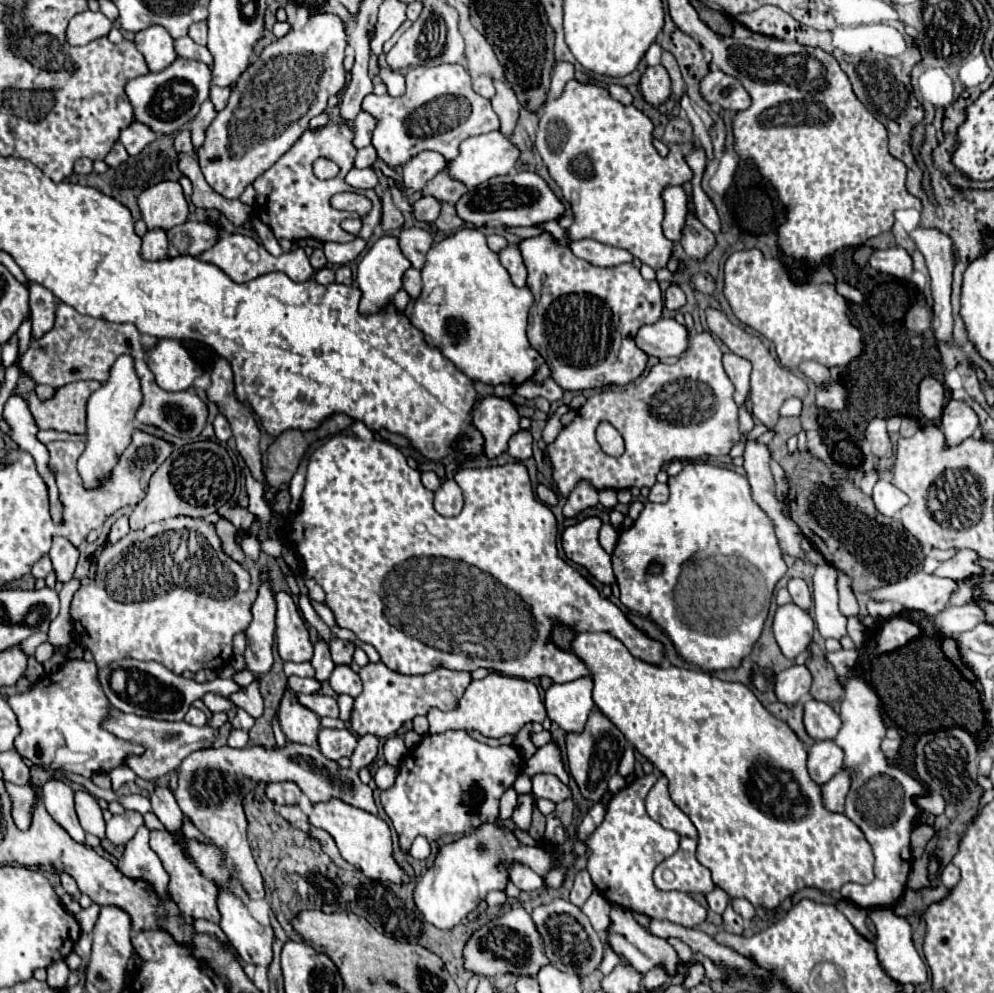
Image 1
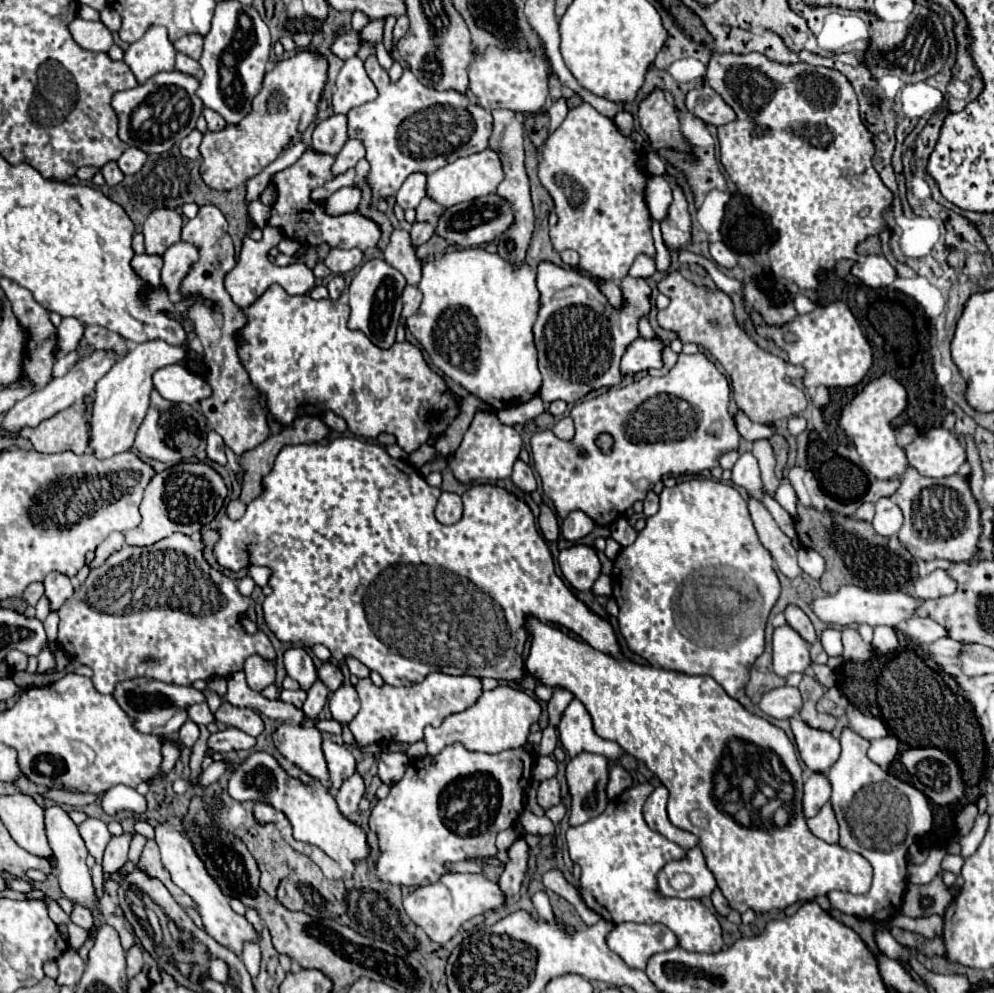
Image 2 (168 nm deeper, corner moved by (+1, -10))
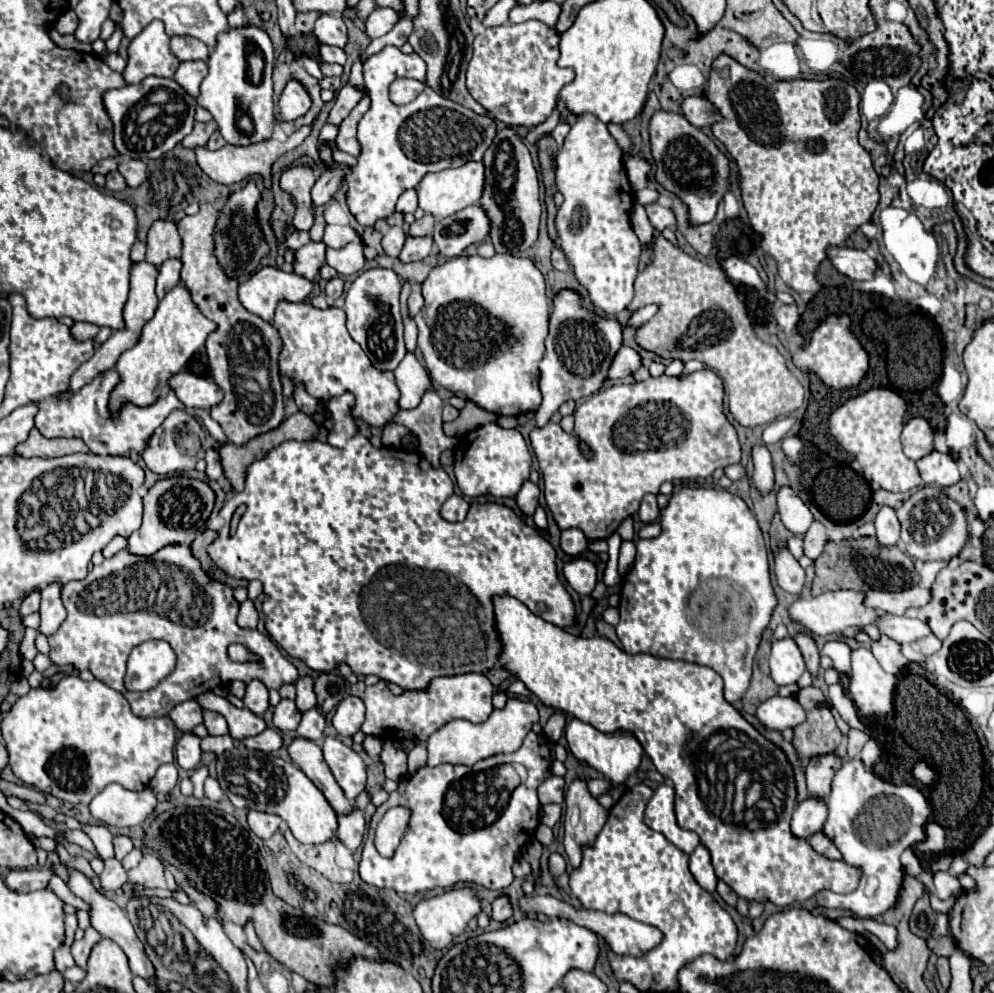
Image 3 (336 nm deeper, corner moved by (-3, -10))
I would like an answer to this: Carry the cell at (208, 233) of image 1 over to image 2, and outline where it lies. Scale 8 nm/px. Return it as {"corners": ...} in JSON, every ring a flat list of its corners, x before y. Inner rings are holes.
{"corners":[[180,241,172,245,164,255,164,267,162,267,162,279,160,285,168,291,169,299,172,302,181,300,179,294,180,281,186,277,192,263,196,263,196,247]]}

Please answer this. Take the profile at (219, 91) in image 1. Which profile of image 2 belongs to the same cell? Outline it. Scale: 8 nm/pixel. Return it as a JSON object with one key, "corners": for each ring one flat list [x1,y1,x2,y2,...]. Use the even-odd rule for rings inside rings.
{"corners":[[204,109,204,117,206,117,206,123,208,123,208,131,222,131,226,127,224,119,218,113,212,113,210,109]]}

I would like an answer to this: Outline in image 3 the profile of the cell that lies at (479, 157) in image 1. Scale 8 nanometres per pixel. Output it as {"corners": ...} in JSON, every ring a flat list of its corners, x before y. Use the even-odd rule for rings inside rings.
{"corners":[[468,161,458,169,444,169,438,173,428,173,418,185,418,201,424,211,432,213,436,219,444,219,468,205,478,203,482,191,484,191,484,163]]}

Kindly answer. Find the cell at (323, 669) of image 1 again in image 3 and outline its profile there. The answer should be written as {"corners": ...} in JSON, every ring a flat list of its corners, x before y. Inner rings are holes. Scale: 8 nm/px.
{"corners":[[312,707,308,709,308,713,302,715,302,721,296,729,296,733,300,737,306,737,306,739,312,739,312,741,322,741,324,737,324,727,326,727,326,719,324,719,324,713,320,713,320,707]]}

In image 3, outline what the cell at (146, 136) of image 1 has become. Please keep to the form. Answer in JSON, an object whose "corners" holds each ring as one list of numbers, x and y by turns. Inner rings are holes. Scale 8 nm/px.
{"corners":[[124,159,118,165,118,171,126,179,128,187,138,187,146,179,146,163,136,159]]}

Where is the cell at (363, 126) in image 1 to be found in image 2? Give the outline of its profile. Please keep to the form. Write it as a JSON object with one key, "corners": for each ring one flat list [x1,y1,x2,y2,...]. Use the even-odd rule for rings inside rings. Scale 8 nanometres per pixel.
{"corners":[[346,141,346,145,342,147,342,151,336,155,334,165,332,165,332,175,342,175,346,173,350,167,354,167,360,159,364,157,364,145,360,145,360,141]]}

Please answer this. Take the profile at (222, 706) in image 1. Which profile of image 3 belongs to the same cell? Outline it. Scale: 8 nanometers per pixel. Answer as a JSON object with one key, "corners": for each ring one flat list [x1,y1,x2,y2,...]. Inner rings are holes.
{"corners":[[184,701,170,711,170,719,174,721,174,725,180,731,192,731,196,725,202,723,202,719,204,719,202,713,204,711,196,701]]}

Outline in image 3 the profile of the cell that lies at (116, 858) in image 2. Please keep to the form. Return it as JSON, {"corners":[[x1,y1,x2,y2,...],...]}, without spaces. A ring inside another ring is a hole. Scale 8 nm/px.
{"corners":[[116,857,106,859,106,867,100,873,100,881,102,881,102,889,108,889,108,891,116,891,128,881,126,869,122,867,122,863]]}

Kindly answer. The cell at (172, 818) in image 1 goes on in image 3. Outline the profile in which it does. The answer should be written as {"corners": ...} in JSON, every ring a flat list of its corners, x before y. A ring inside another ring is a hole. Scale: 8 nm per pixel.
{"corners":[[186,881,186,885,180,883,178,887,180,887,180,891,184,891,192,899,192,903,204,915,204,921,208,921,212,917,218,919,218,905,216,905,216,901,212,901,212,897,204,897,204,893,200,893,194,885,190,885,190,881]]}

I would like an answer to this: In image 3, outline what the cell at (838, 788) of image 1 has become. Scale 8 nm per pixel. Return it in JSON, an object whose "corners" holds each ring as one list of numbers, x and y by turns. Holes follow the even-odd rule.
{"corners":[[824,831,814,833,812,837,808,837,808,841,814,847,814,851,818,851,830,859,840,859,840,851,836,849,836,845,832,845,832,839]]}

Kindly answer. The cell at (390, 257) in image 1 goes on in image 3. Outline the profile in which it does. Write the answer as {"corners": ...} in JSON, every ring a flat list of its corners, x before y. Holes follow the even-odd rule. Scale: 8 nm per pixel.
{"corners":[[374,267,356,277,356,281,350,285,346,293,344,311,348,315,348,333,362,345,362,349,368,353,370,361,378,369,396,369,396,365,406,355,404,337,402,337,402,317,400,317,400,289,402,279,392,269]]}

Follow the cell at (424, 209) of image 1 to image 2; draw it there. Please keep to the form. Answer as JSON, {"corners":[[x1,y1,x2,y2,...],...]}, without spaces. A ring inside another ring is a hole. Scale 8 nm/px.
{"corners":[[414,223,412,225,412,231,410,231,410,237,412,237,412,245,422,245,426,243,430,237,434,235,434,227,428,225,428,223]]}

